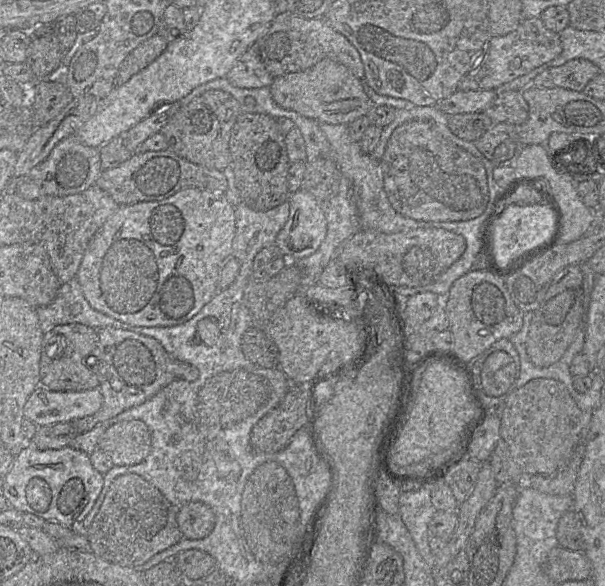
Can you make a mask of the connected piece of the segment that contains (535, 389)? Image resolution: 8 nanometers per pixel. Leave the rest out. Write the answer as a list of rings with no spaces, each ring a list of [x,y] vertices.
[[[538,378],[529,381],[519,389],[514,389],[504,401],[501,413],[500,436],[507,443],[513,460],[524,477],[536,474],[553,474],[563,469],[580,440],[581,411],[566,386],[551,378]]]

